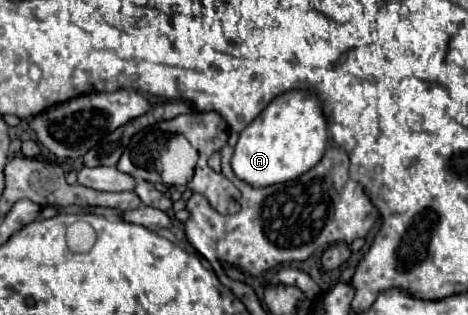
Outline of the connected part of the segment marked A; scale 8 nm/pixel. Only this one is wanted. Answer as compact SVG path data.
M300 90L284 92L276 96L266 106L266 110L240 132L230 162L232 172L242 182L256 188L296 180L312 166L316 166L316 162L320 162L326 150L326 136L326 120L322 116L322 108L316 94Z

